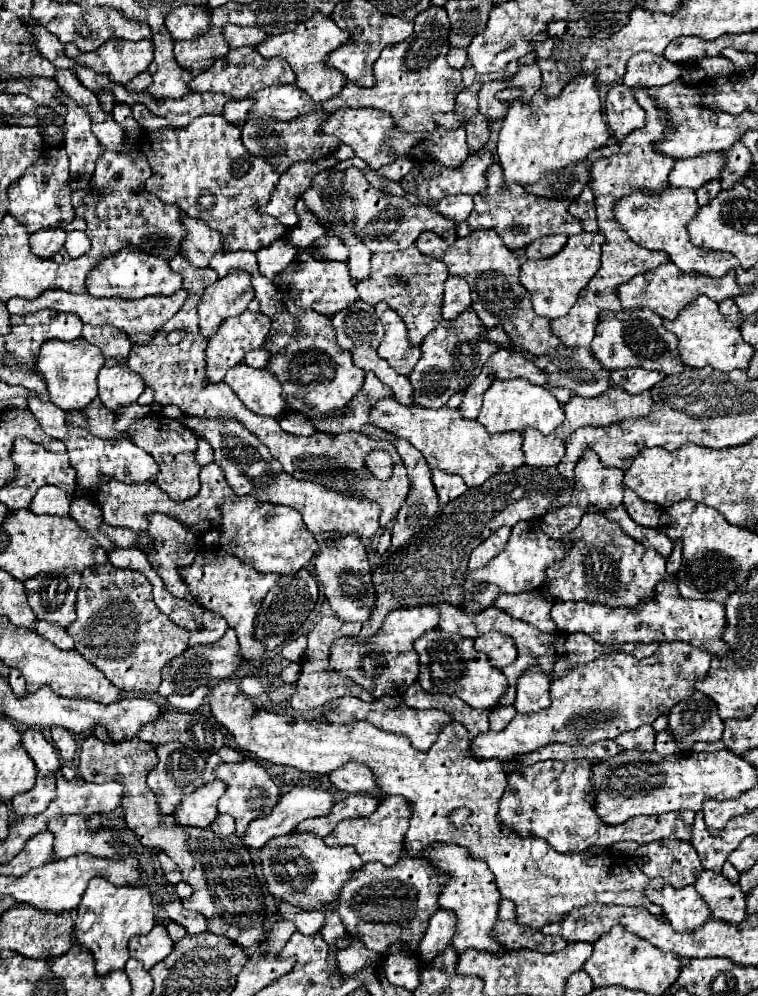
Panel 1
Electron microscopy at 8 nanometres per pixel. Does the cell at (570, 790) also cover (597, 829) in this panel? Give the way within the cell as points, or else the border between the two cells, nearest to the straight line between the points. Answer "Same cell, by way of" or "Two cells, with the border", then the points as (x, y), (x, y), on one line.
Same cell, by way of (584, 810)

